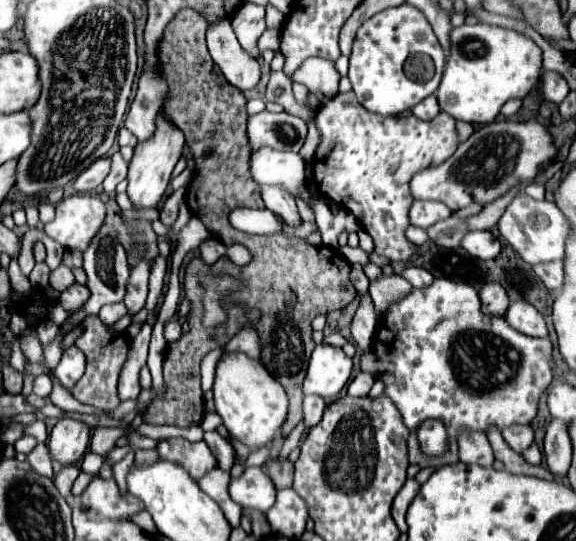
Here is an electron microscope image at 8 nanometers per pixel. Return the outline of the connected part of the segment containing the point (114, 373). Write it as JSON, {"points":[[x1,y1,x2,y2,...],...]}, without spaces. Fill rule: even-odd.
{"points":[[96,316,96,320,84,320,82,326,84,326,84,334,76,340,76,346,86,354,88,364,86,364,86,374,82,376,82,380,78,380,72,396,78,402,88,404,88,406,92,406,96,410,112,412,120,404,120,398,118,398,118,374,120,374,120,368,122,368,122,364,126,360,130,340,126,338,126,334,112,334,110,328,104,326,98,320,98,316]]}

